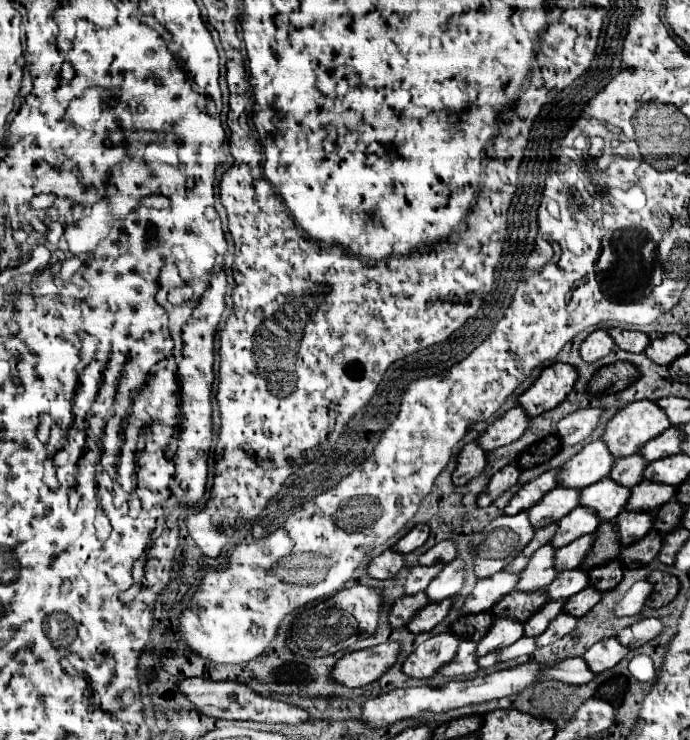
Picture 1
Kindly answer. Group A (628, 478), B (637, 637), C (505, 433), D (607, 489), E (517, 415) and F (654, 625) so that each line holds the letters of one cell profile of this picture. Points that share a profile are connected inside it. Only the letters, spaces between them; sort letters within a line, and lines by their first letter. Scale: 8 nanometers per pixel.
A
B F
C E
D

